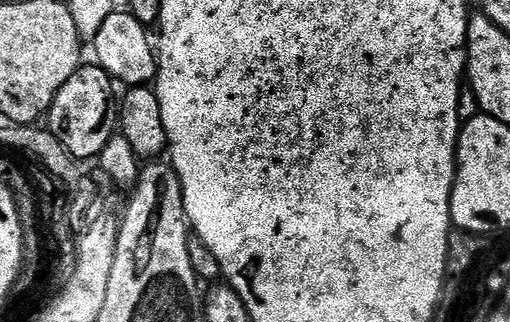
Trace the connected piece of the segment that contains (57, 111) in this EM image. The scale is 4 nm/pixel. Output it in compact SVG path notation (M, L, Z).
M82 66L63 84L46 113L46 128L77 162L99 157L106 142L118 132L118 100L112 97L114 81L106 69L91 67Z

